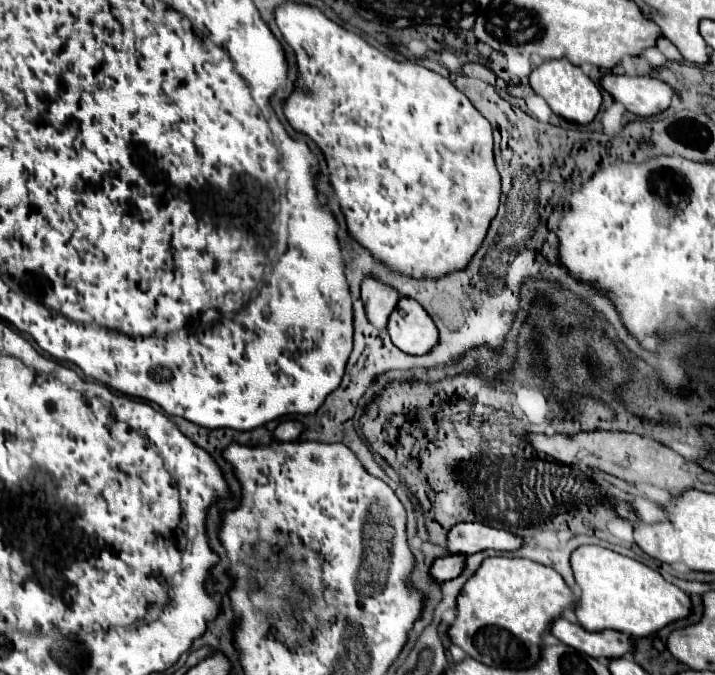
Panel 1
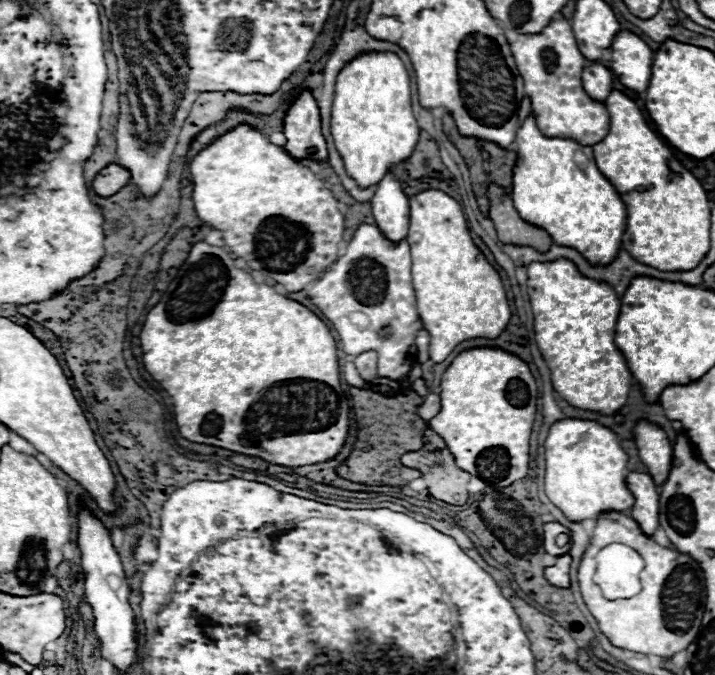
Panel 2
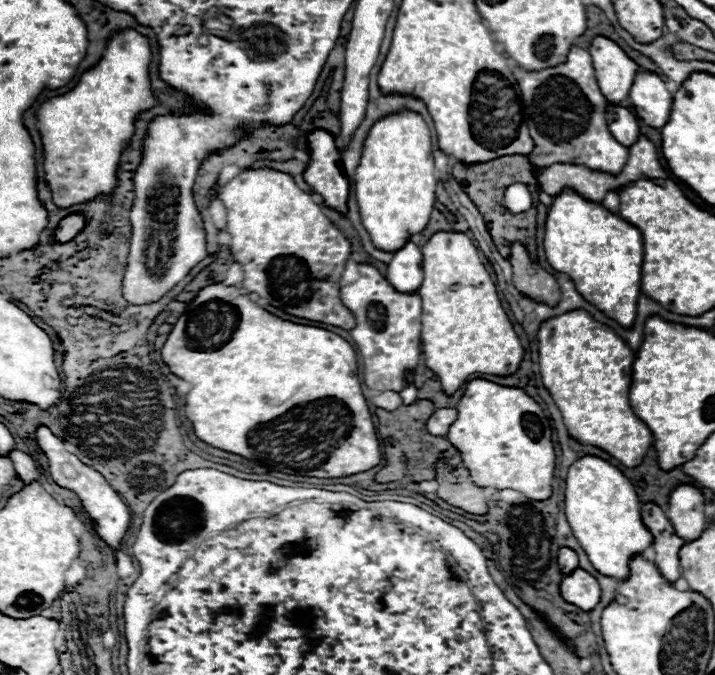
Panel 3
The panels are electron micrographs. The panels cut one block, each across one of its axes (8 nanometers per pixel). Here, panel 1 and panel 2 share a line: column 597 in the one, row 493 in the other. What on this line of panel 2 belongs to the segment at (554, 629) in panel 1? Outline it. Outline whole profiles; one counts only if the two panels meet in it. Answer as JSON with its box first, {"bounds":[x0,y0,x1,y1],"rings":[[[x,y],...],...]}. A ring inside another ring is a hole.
{"bounds":[626,472,658,536],"rings":[[[628,472],[626,484],[628,490],[634,494],[630,516],[648,536],[652,536],[658,528],[658,486],[646,472]]]}

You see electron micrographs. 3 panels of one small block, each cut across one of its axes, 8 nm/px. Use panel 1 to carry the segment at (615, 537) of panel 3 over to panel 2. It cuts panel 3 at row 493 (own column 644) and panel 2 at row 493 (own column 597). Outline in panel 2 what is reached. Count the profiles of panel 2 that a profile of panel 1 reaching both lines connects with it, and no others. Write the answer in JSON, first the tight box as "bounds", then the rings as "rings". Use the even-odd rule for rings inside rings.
{"bounds":[544,418,634,520],"rings":[[[562,418],[554,422],[544,440],[546,496],[570,518],[570,520],[596,520],[602,510],[624,512],[634,504],[632,492],[626,488],[626,464],[628,454],[622,450],[618,436],[594,422],[578,418]]]}

